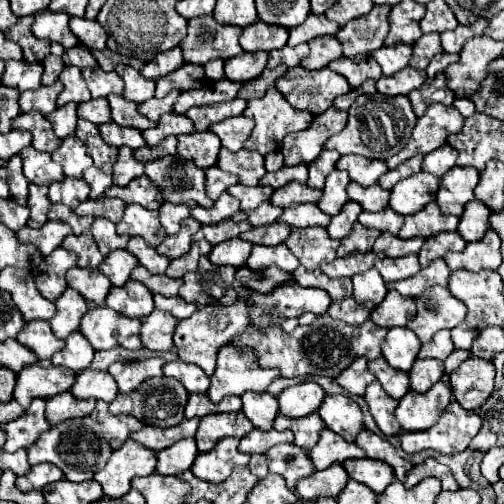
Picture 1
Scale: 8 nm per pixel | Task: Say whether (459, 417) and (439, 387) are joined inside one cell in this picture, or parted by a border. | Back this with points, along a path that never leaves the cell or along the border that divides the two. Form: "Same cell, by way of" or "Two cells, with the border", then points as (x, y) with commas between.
Two cells, with the border (399, 435), (428, 430), (428, 428), (439, 422), (441, 413), (454, 400)

